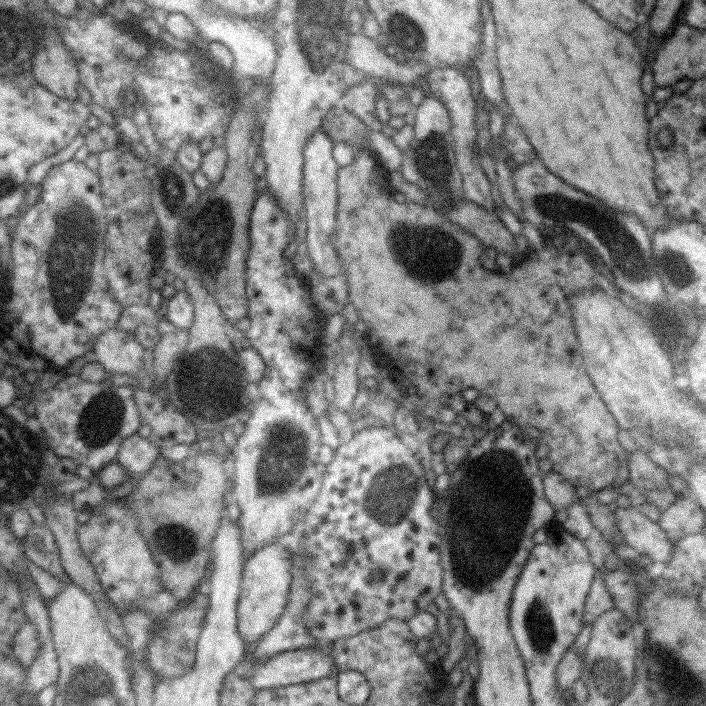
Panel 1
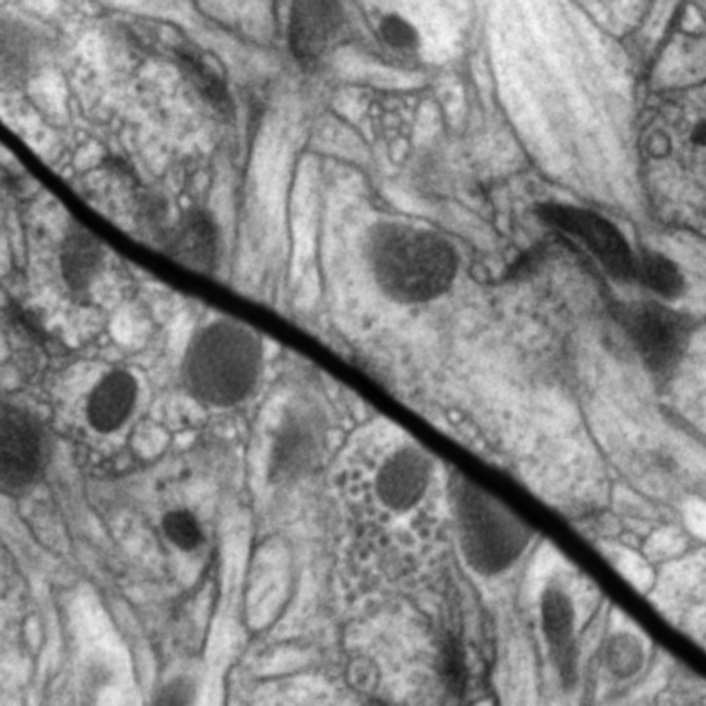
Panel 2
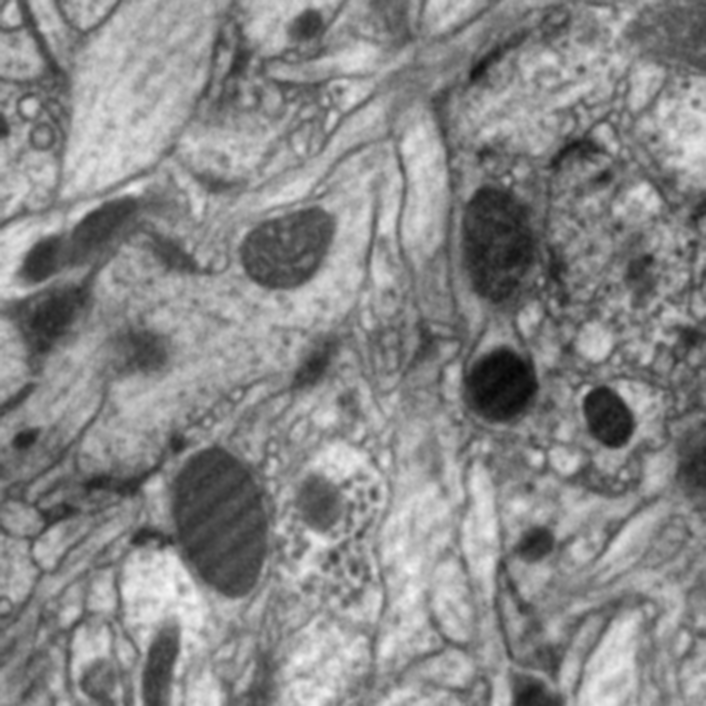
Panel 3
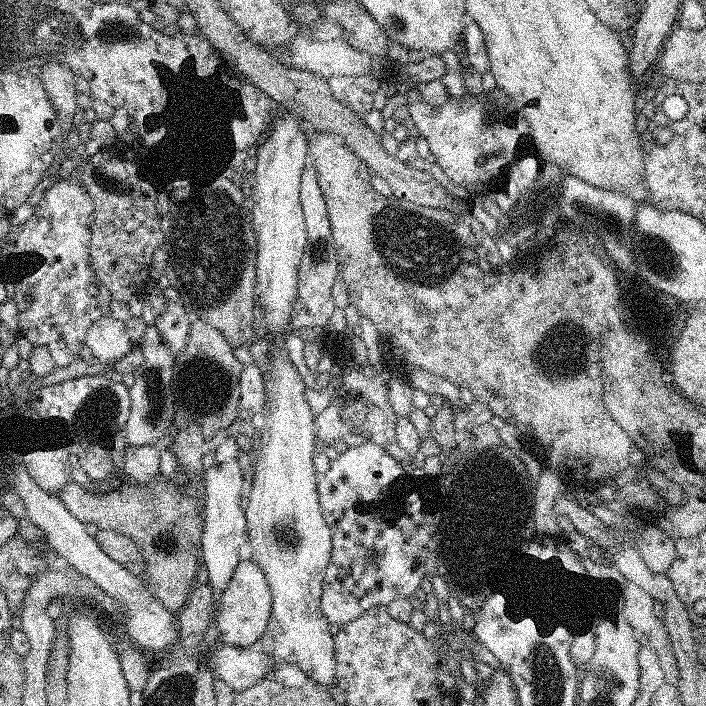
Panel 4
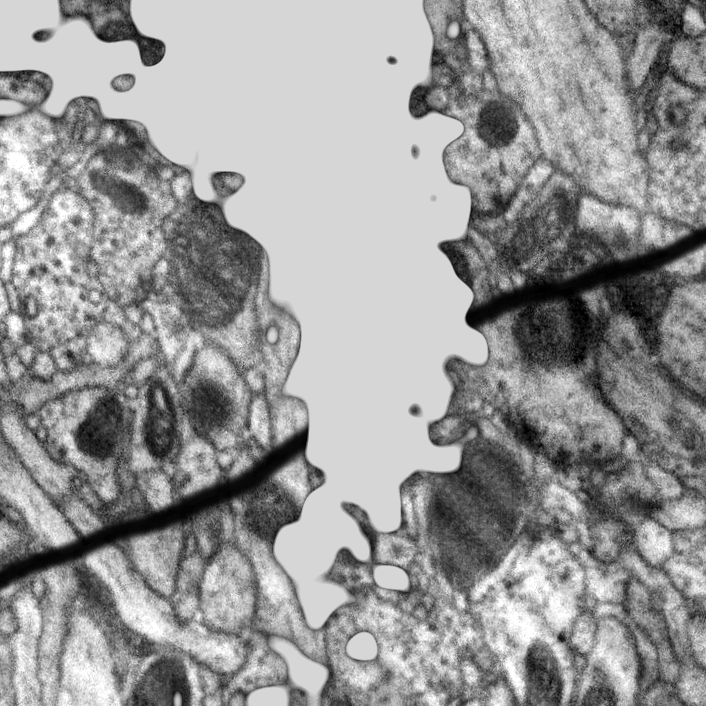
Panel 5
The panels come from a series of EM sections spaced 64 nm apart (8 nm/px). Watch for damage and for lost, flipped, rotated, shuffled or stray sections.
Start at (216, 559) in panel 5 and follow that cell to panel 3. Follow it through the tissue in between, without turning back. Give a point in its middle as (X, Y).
(451, 603)

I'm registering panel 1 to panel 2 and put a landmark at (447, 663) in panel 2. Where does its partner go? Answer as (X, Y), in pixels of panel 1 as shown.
(435, 680)

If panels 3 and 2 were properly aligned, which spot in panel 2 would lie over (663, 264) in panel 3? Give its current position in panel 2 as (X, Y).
(55, 246)

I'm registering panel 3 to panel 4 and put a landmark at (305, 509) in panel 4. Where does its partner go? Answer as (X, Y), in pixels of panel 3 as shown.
(400, 509)

